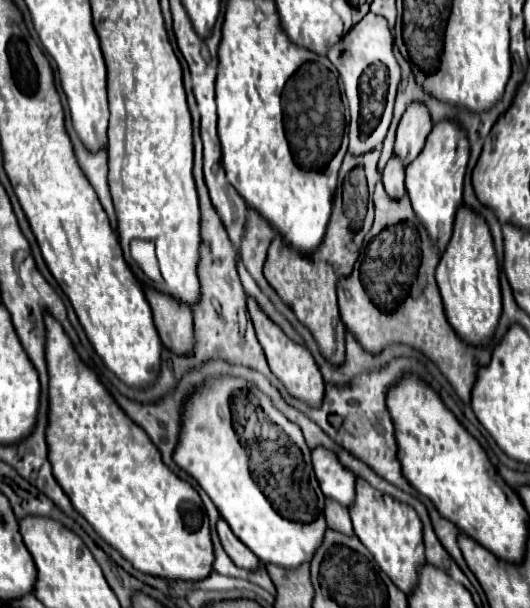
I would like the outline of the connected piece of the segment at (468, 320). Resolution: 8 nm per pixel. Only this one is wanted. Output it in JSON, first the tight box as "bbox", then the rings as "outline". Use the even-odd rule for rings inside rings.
{"bbox":[436,204,502,346],"outline":[[[462,204],[456,212],[452,238],[436,266],[436,282],[444,300],[446,316],[452,328],[472,346],[490,344],[502,312],[502,294],[498,282],[498,260],[486,220]]]}

